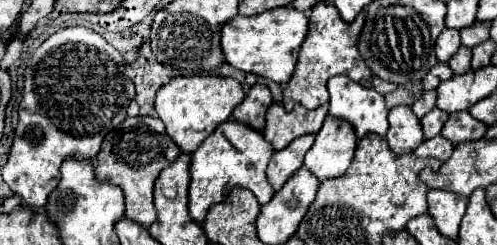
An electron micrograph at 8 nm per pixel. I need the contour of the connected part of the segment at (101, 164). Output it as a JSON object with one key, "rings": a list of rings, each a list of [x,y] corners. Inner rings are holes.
{"rings":[[[137,116],[127,118],[119,128],[111,130],[101,144],[101,152],[95,158],[95,176],[99,182],[119,186],[125,194],[125,216],[147,228],[155,222],[157,212],[153,206],[153,184],[161,170],[171,166],[181,154],[179,146],[169,138],[159,118]]]}

